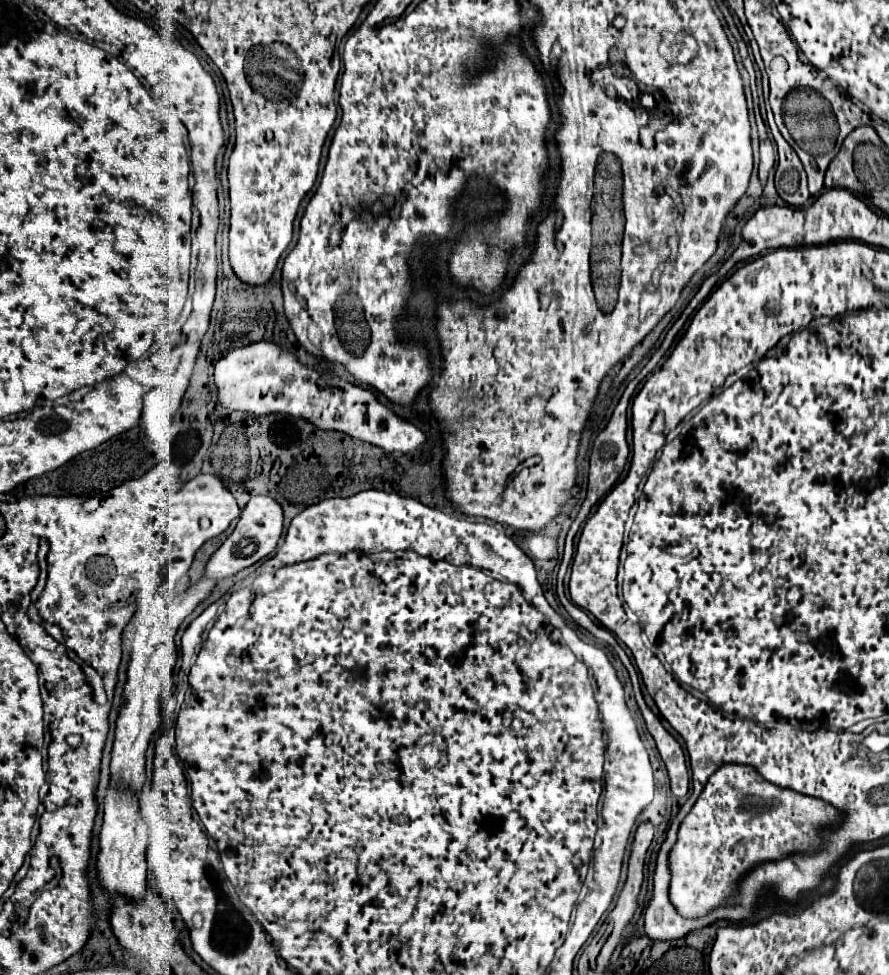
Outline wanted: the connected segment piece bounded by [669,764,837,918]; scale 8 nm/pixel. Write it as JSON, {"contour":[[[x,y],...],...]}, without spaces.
{"contour":[[[741,764],[721,766],[705,784],[691,812],[679,826],[677,842],[669,852],[669,902],[681,916],[701,918],[735,898],[737,884],[757,864],[783,860],[801,848],[809,848],[821,836],[821,824],[829,824],[837,808],[821,804],[813,796],[777,788],[757,776],[755,768]]]}

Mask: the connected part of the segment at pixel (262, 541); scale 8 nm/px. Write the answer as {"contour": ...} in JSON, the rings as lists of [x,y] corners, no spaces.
{"contour":[[[255,496],[249,500],[249,504],[243,508],[241,518],[233,530],[233,534],[219,546],[219,550],[211,556],[207,568],[205,568],[205,576],[215,578],[215,580],[223,580],[227,576],[237,574],[243,568],[249,568],[251,564],[263,560],[265,556],[269,556],[283,532],[283,508],[281,504],[271,498],[271,496]]]}

